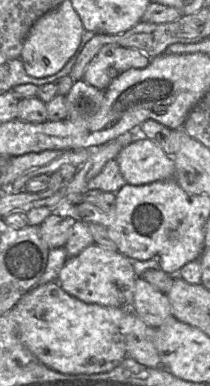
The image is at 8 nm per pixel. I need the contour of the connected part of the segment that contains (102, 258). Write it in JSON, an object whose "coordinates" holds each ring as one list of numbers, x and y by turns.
{"coordinates":[[92,244,78,255,68,258,59,272,57,282,65,292,83,302,132,309,136,278,127,256]]}

